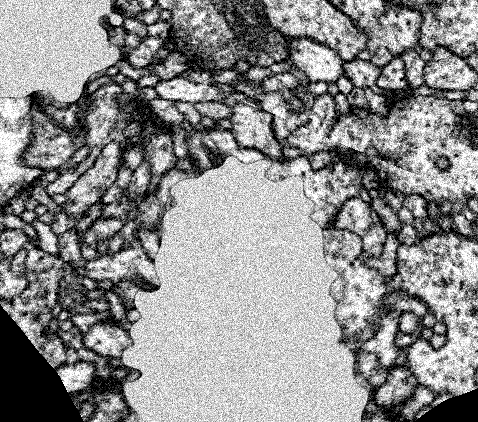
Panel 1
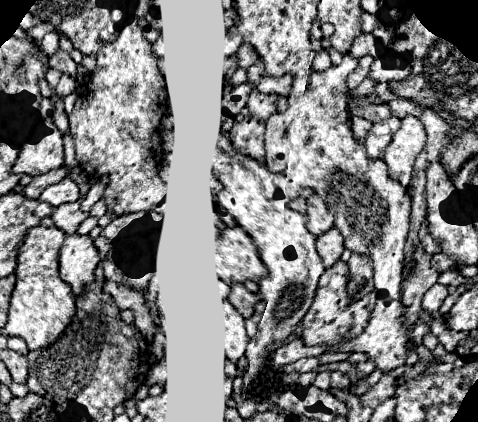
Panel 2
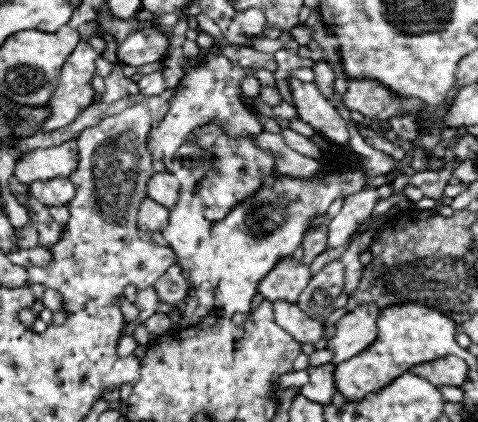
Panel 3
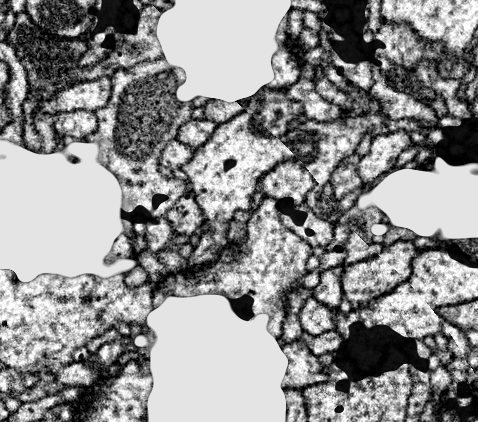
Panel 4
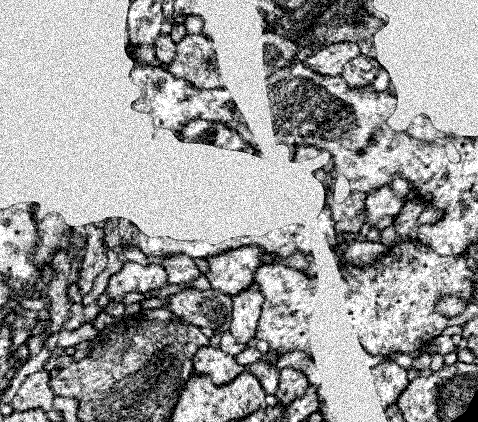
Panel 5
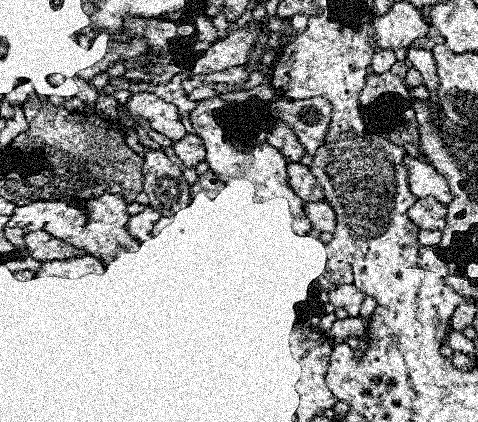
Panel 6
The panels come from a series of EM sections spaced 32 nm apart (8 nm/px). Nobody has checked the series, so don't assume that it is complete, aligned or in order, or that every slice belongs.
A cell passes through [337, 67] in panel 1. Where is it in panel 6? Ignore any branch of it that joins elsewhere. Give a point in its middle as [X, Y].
[108, 221]

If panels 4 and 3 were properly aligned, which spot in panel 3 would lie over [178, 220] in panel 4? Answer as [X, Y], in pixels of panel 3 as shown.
[168, 289]

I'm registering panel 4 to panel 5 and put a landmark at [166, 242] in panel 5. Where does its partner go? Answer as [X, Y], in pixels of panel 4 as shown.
[334, 153]

